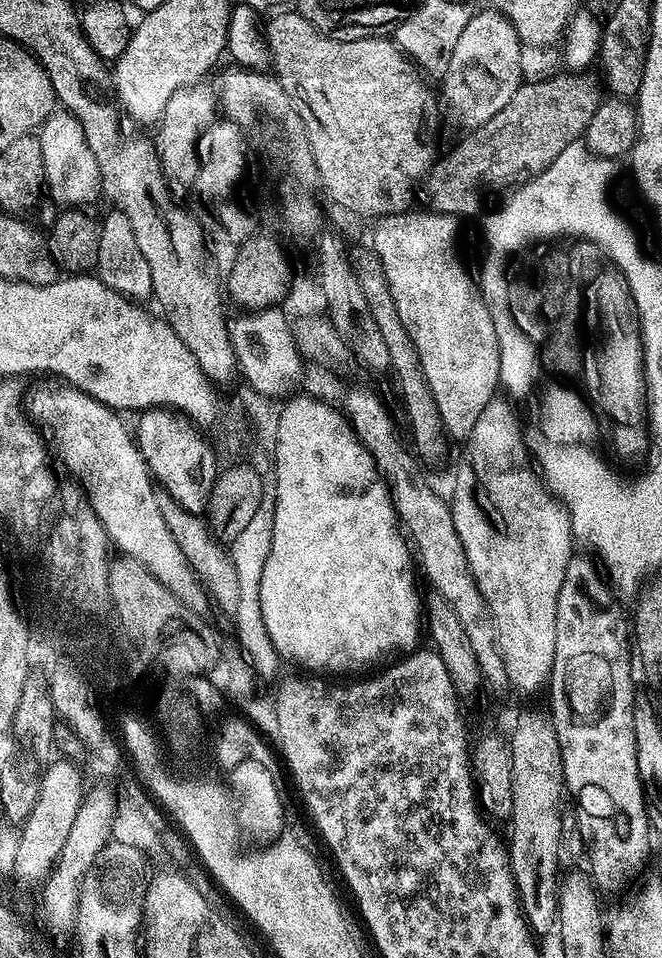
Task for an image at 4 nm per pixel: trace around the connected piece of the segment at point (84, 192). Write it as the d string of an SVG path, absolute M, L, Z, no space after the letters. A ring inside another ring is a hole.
M49 111L46 122L38 129L38 139L42 146L46 192L57 205L88 206L95 196L101 195L98 162L94 162L94 154L86 146L86 134L74 114Z

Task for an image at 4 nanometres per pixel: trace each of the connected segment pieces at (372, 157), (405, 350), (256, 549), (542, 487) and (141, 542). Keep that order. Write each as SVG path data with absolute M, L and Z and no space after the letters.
M299 10L279 12L266 24L270 68L290 99L316 119L316 125L308 129L308 137L324 173L323 191L328 191L334 203L360 216L379 218L409 211L416 183L427 177L438 159L436 123L440 116L425 73L404 54L395 39L372 36L358 41L334 40L315 28Z
M379 281L365 283L365 292L367 294L367 305L370 308L371 317L374 318L386 344L386 350L390 353L391 371L394 370L398 390L402 398L404 412L408 420L412 444L416 458L423 467L438 468L445 464L450 450L450 437L442 426L442 418L435 405L434 396L430 393L429 383L426 382L426 376L422 371L422 362L419 361L418 352L414 348L409 335L406 334L405 327L402 326L401 318L394 309L393 296L390 294L387 285Z
M268 466L259 469L262 480L262 502L254 513L254 518L230 542L230 555L234 562L234 571L238 574L238 606L234 613L236 636L244 647L243 655L250 661L255 675L268 680L282 667L278 650L266 634L266 622L262 622L260 605L260 583L262 570L266 570L266 558L270 558L270 542L274 542L274 514L276 513L276 469Z
M493 398L489 402L478 422L474 422L474 430L470 430L463 441L450 507L454 530L458 532L462 550L466 550L466 562L496 628L496 646L504 660L509 685L520 692L534 692L549 683L554 666L558 590L562 590L566 566L574 555L572 519L568 509L549 492L548 485L534 467L533 457L524 445L522 420L516 417L517 409L507 399L500 399Z
M60 387L64 388L58 389L48 400L52 407L52 432L56 435L56 448L64 455L65 466L84 479L84 488L88 491L86 499L105 528L115 551L124 552L120 554L138 561L189 611L204 614L210 608L210 597L162 519L153 477L144 465L129 425L127 428L120 421L119 411L106 407L79 388Z

